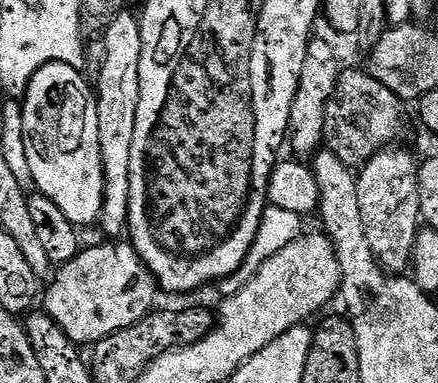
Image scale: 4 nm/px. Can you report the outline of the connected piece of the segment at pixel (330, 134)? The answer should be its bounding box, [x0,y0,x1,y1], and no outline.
[324,67,405,166]

